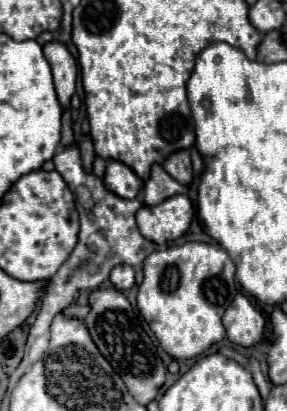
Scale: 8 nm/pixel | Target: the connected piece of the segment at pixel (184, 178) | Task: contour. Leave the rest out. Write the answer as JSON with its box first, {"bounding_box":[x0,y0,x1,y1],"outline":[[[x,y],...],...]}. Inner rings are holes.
{"bounding_box":[162,150,192,184],"outline":[[[178,150],[174,154],[170,154],[170,158],[166,158],[166,162],[162,164],[164,170],[178,180],[180,184],[188,184],[192,180],[192,162],[190,162],[190,150]]]}

